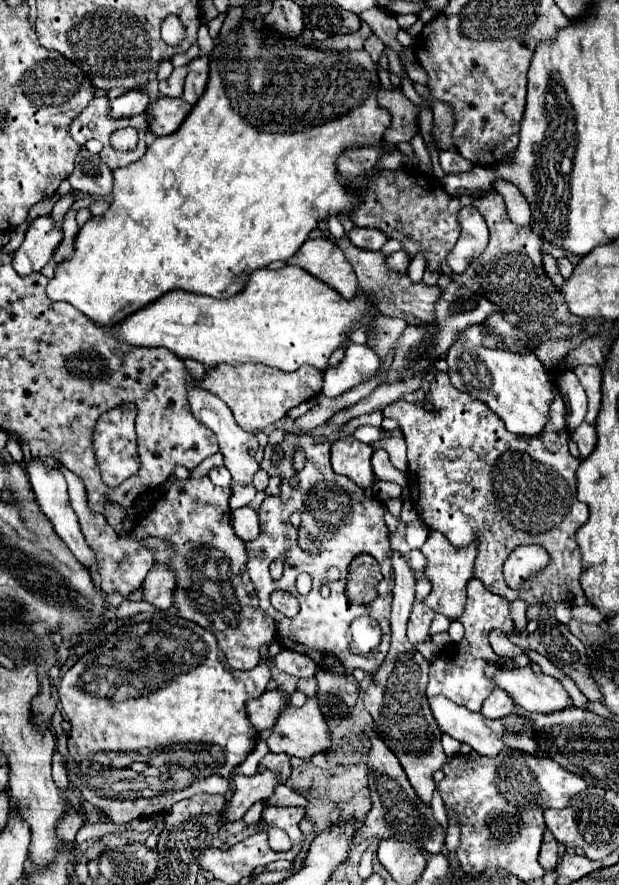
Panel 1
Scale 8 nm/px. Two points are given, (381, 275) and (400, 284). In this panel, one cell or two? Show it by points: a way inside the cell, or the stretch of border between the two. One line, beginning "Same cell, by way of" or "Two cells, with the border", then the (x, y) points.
Same cell, by way of (390, 282)

